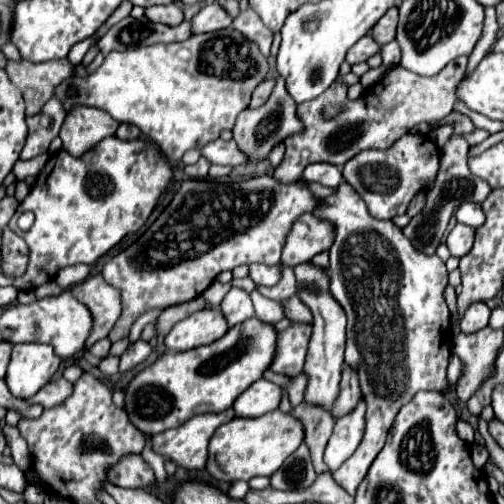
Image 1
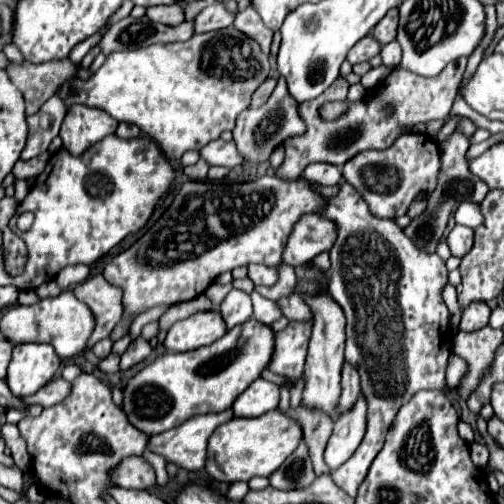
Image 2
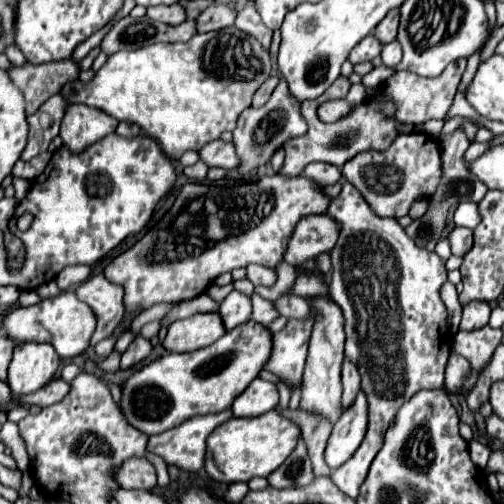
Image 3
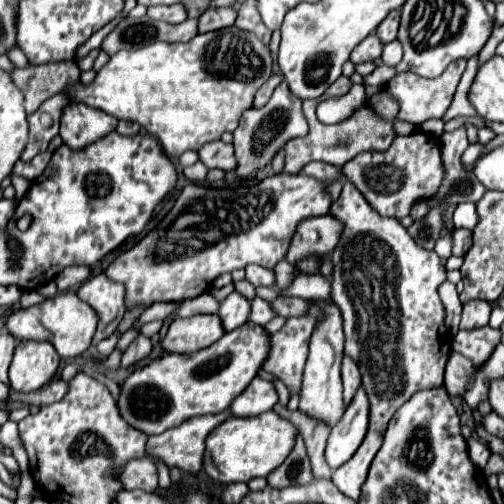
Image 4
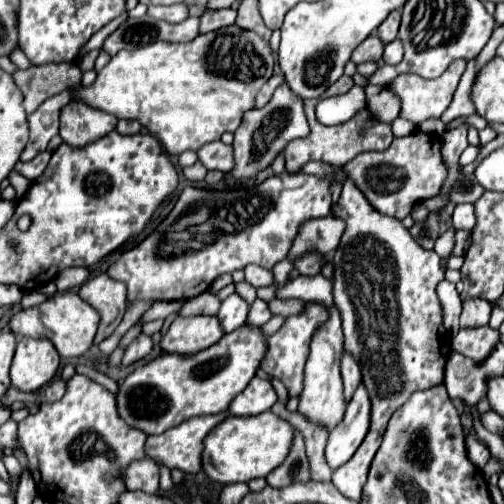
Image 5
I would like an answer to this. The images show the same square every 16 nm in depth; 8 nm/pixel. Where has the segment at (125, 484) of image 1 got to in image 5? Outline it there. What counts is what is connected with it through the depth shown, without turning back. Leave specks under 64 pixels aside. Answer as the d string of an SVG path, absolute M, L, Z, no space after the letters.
M148 458L134 460L128 468L124 468L122 480L128 490L144 490L154 494L158 490L158 466Z

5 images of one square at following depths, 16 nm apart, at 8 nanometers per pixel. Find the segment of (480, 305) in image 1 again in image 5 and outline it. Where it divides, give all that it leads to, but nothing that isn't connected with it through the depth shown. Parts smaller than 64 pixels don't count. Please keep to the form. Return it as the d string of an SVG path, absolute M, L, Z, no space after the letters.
M480 298L474 300L466 300L462 304L462 316L460 316L460 328L478 328L478 326L486 326L490 320L490 312L492 312L492 304Z

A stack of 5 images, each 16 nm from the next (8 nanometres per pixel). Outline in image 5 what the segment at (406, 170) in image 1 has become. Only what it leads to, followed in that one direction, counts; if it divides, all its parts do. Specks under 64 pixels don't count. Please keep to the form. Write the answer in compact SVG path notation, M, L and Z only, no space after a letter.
M416 130L408 136L394 138L388 150L362 152L360 156L344 164L344 172L366 196L372 208L376 208L384 216L394 216L402 220L404 216L410 214L416 202L438 194L446 178L446 166L442 162L440 146L442 146L440 138Z

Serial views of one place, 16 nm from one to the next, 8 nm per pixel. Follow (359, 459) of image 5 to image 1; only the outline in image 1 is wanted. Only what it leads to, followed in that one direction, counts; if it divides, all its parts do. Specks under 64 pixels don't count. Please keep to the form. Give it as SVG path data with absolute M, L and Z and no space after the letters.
M342 182L334 194L324 198L314 216L336 228L330 248L330 292L348 316L344 362L356 368L366 402L364 440L332 474L354 496L370 464L384 448L400 408L420 390L444 392L448 388L446 368L452 354L452 322L444 298L448 270L438 256L418 252L390 220L372 218L364 200L348 182Z

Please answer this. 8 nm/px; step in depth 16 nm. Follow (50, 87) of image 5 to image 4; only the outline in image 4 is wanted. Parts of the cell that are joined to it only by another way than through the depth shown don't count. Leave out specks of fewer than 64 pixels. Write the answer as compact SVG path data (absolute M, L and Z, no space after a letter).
M48 62L40 66L28 64L10 72L14 84L26 98L26 114L34 114L42 102L64 90L66 84L80 78L80 68L74 62Z

